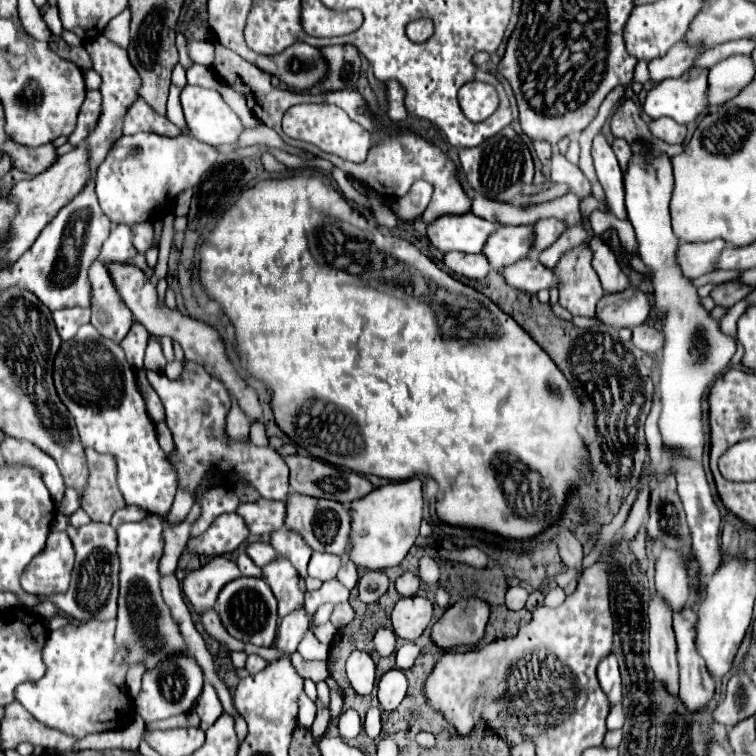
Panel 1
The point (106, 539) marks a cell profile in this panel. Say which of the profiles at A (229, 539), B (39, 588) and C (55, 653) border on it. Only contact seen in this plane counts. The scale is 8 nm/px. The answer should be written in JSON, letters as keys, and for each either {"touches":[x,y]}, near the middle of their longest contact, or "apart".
{"A":"apart","B":{"touches":[70,572]},"C":{"touches":[93,619]}}

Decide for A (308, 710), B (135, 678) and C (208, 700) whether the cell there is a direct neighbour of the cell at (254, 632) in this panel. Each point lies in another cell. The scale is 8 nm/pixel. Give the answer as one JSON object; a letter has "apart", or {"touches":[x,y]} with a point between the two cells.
{"A":"apart","B":"apart","C":"apart"}

